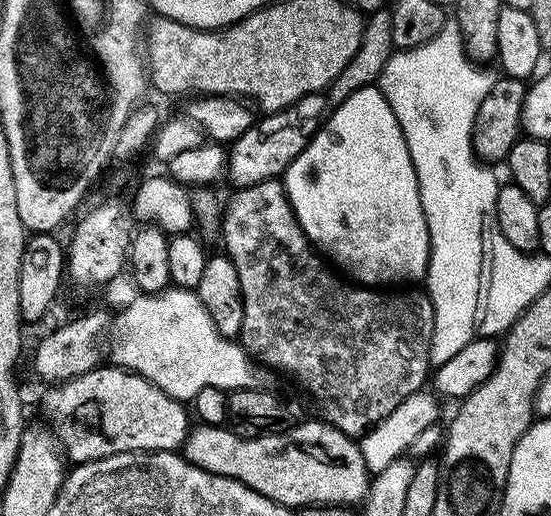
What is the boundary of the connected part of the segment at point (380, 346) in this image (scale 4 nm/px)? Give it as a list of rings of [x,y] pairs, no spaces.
[[[278,179],[260,181],[260,185],[248,185],[237,188],[233,192],[230,204],[221,212],[222,215],[222,239],[226,242],[225,254],[236,265],[236,273],[240,277],[240,293],[244,301],[244,321],[242,322],[242,333],[240,342],[246,354],[254,360],[255,364],[263,368],[271,367],[274,371],[283,371],[291,375],[306,391],[311,391],[318,399],[323,399],[330,406],[330,412],[324,415],[325,422],[331,423],[336,429],[351,437],[361,437],[380,422],[396,405],[400,405],[408,397],[419,394],[422,387],[427,386],[428,376],[432,371],[430,361],[430,342],[434,336],[434,306],[429,294],[422,295],[418,289],[371,289],[365,285],[355,285],[345,278],[339,277],[328,266],[327,260],[312,246],[306,234],[300,229],[300,225],[294,220],[294,210],[286,196],[285,186]]]

